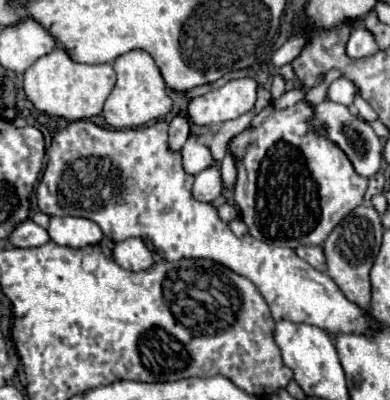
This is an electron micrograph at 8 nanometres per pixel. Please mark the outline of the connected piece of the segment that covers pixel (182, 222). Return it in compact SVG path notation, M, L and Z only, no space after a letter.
M78 120L72 122L66 128L56 130L54 140L48 148L48 164L44 168L44 184L48 192L56 194L56 208L50 202L40 202L42 212L50 216L80 216L96 222L104 236L112 242L122 242L126 238L142 238L146 246L160 254L164 260L176 262L180 258L208 258L224 268L230 268L232 272L252 280L258 288L258 292L264 296L266 304L270 306L272 318L288 318L290 322L304 322L318 326L322 330L328 330L332 336L344 332L344 334L372 334L366 312L360 310L354 302L348 302L344 298L342 290L328 278L324 272L312 268L306 260L298 258L294 250L270 246L266 242L260 242L246 234L244 238L236 238L230 230L230 226L218 216L218 210L212 204L198 202L192 196L192 182L194 176L186 174L182 168L182 154L180 150L168 148L168 124L164 120L156 122L154 126L146 128L130 129L106 129L96 126L90 120Z

